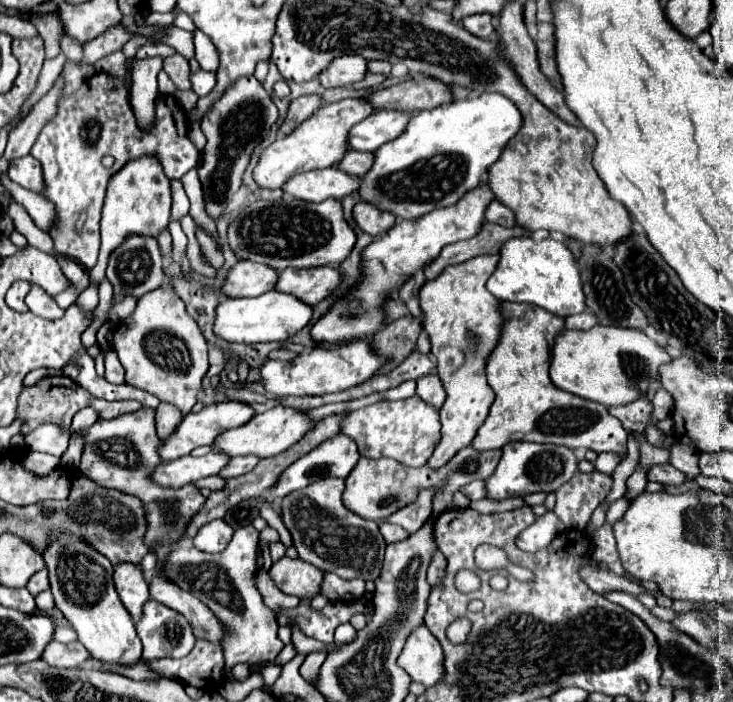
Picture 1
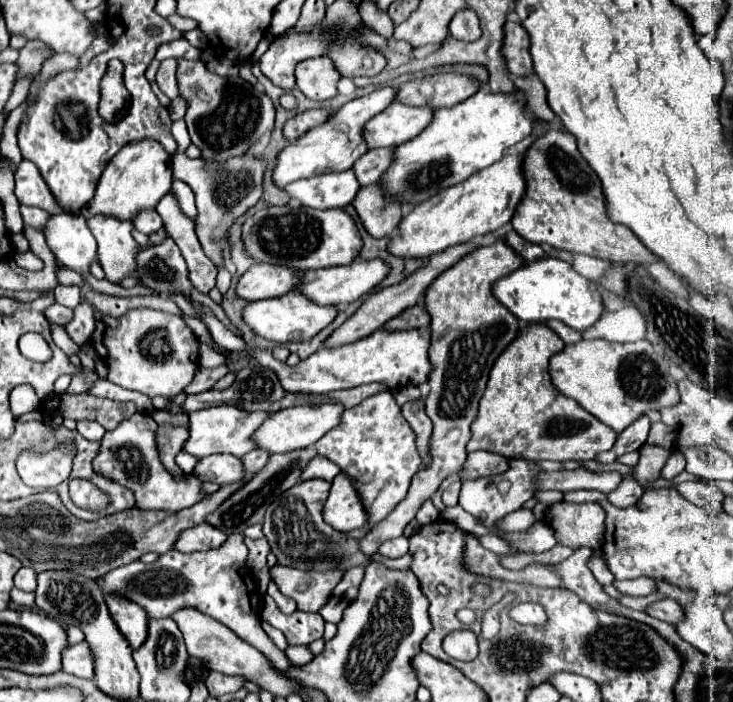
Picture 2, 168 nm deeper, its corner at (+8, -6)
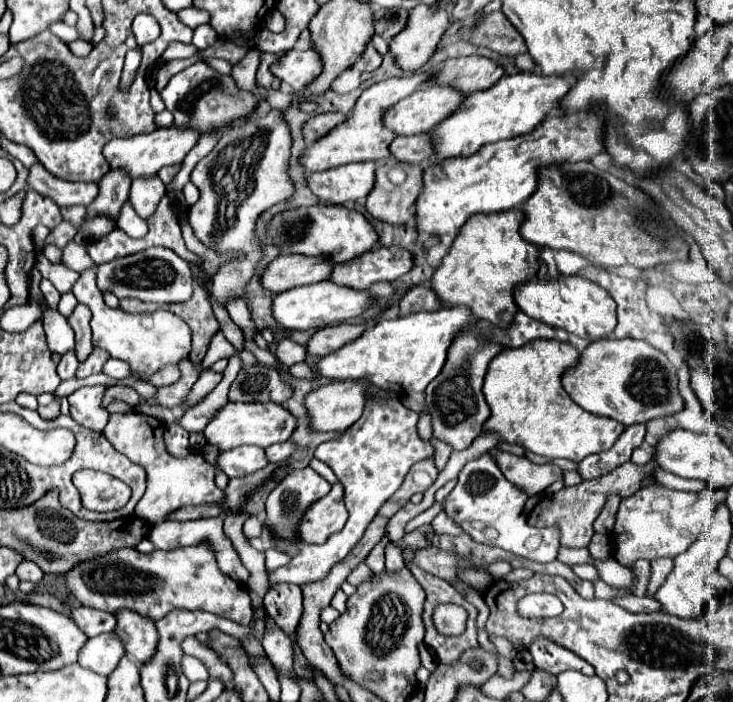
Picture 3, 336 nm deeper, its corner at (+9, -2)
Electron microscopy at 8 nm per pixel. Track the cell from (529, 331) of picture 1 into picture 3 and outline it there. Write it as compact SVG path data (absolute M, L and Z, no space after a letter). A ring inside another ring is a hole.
M533 341L517 349L501 351L487 369L483 393L487 399L487 405L491 407L491 417L485 423L485 435L481 435L469 449L451 453L449 463L439 473L437 481L424 493L419 504L407 503L401 507L389 521L387 521L387 535L391 541L401 539L405 533L405 525L423 511L427 510L434 503L434 495L443 487L449 479L457 479L459 469L477 455L495 449L499 441L517 443L527 451L533 451L543 457L557 457L563 455L565 459L575 459L575 463L581 461L581 455L593 455L599 451L607 451L617 437L625 431L625 425L621 425L615 419L593 415L585 409L581 409L567 391L561 385L561 375L571 365L577 365L579 351L571 343L561 341ZM573 455L573 457L567 457Z

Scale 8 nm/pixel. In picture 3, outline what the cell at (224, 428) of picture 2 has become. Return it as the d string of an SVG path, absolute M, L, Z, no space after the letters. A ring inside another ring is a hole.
M227 403L213 421L205 427L205 437L209 443L217 445L221 451L241 447L241 445L259 445L269 447L275 443L285 443L291 439L297 425L297 417L277 403Z

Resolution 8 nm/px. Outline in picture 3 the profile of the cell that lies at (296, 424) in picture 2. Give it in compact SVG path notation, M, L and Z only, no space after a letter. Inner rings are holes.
M331 381L305 397L315 431L345 431L363 413L367 387L359 381Z

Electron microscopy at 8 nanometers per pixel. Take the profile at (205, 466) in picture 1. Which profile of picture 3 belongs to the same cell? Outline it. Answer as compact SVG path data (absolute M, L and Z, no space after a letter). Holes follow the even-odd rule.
M243 445L243 447L235 447L229 451L223 451L219 455L219 467L223 469L223 473L233 479L233 477L245 477L249 473L255 473L259 469L263 469L269 461L265 457L265 449L257 447L257 445Z

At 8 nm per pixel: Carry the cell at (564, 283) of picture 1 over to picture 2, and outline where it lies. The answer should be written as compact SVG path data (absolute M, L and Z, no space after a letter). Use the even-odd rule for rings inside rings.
M542 257L536 261L526 261L522 267L514 269L510 275L500 277L492 285L492 295L510 313L522 321L550 321L558 319L576 331L584 331L600 317L604 311L602 301L594 299L588 289L588 279L576 273L566 261L558 257Z

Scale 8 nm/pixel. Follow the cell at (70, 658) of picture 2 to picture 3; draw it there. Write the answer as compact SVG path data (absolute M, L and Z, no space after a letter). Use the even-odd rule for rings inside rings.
M97 635L91 637L89 643L81 649L81 665L97 671L99 675L109 675L115 671L119 661L125 657L125 645L115 635Z

